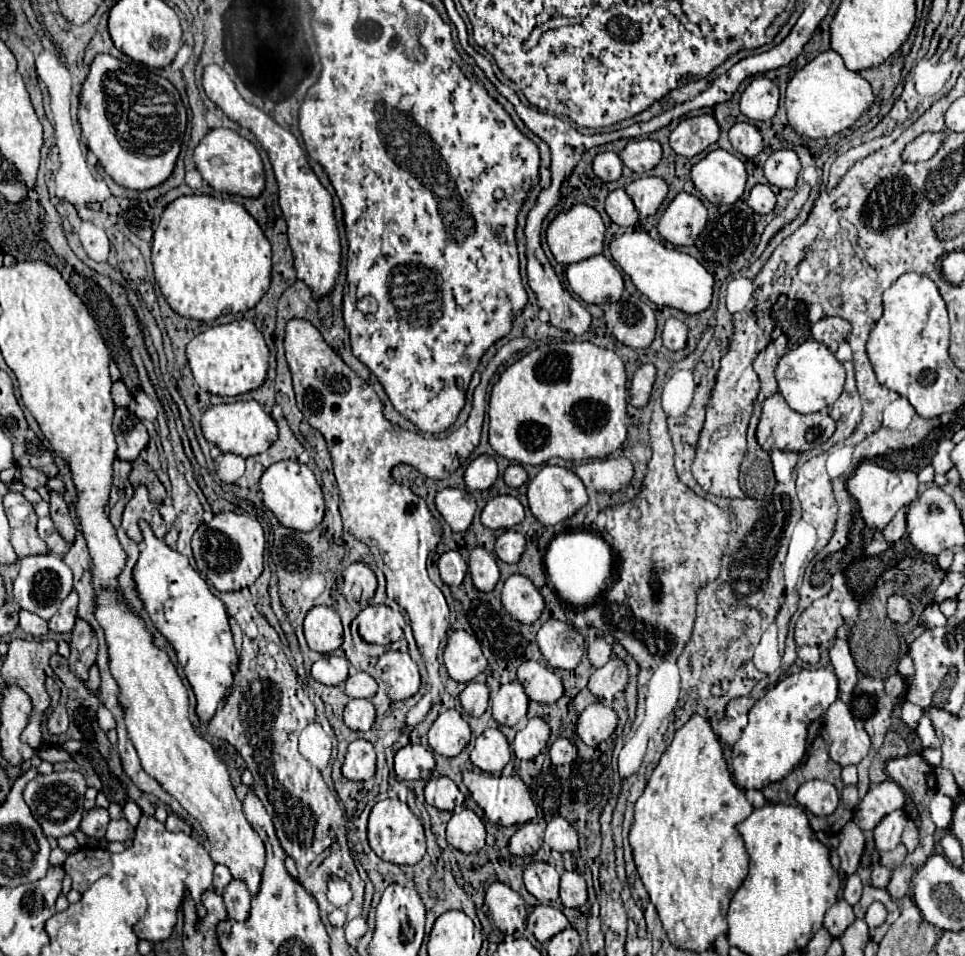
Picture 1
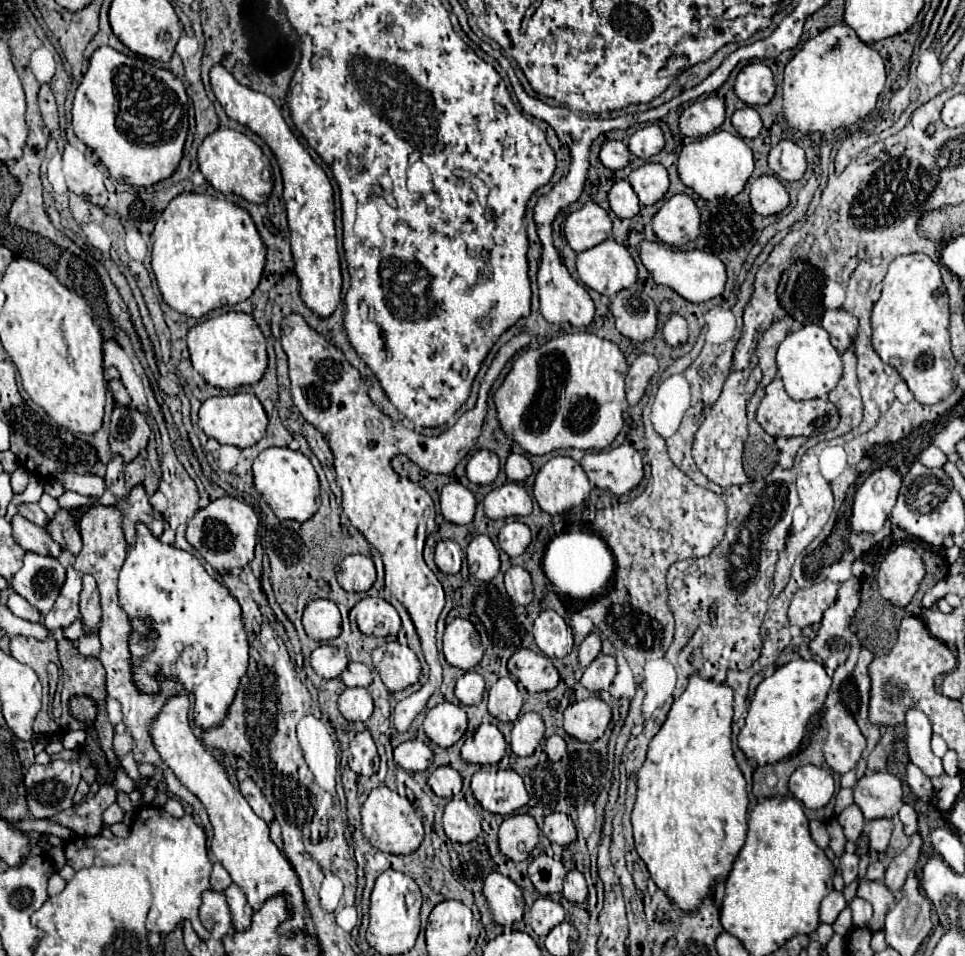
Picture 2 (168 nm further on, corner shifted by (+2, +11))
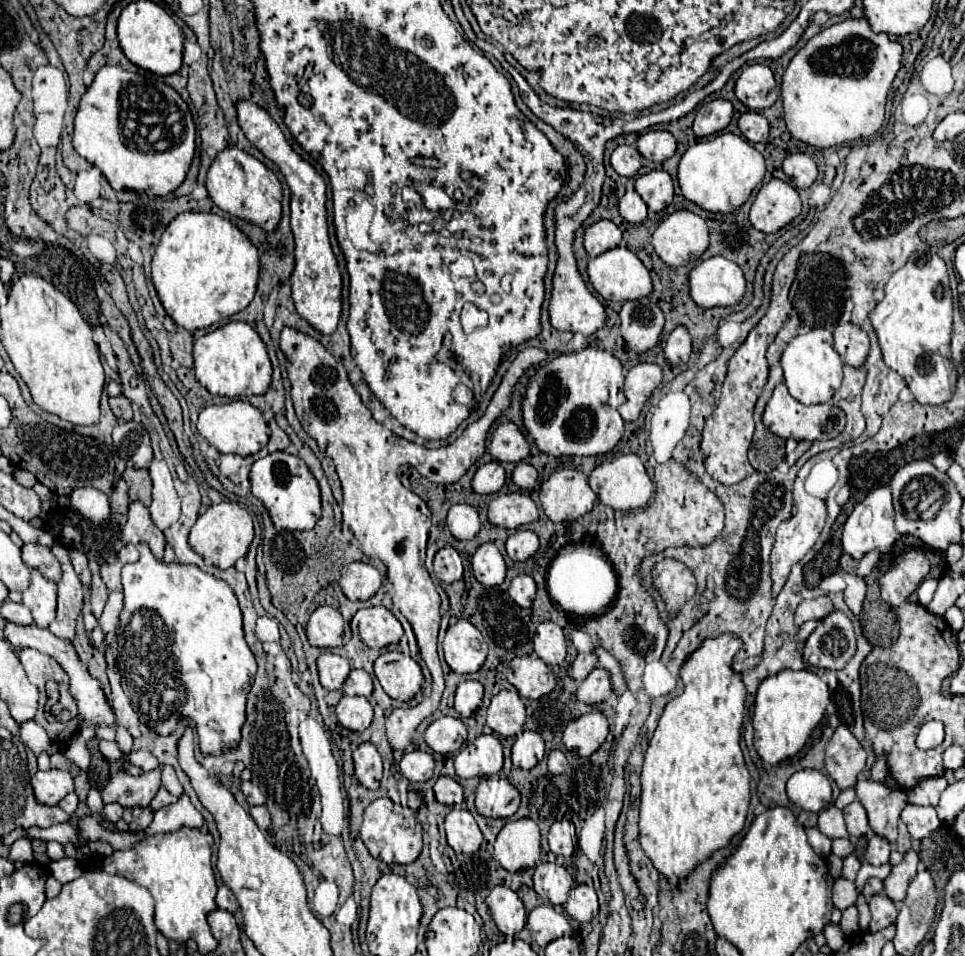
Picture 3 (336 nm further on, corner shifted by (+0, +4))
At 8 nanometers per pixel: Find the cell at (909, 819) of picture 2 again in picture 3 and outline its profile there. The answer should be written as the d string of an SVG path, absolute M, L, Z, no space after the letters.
M909 803L903 809L901 819L905 821L905 825L907 825L907 829L915 841L921 841L923 837L931 835L939 827L935 807L919 807L919 805Z

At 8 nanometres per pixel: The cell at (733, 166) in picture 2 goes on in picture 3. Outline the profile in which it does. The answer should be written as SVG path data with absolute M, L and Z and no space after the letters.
M733 133L715 135L697 145L691 145L679 161L679 187L687 201L693 201L711 213L731 213L741 207L753 189L765 177L763 155L745 139Z

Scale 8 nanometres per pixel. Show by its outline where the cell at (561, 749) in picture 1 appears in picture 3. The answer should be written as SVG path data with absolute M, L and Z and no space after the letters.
M559 749L551 751L549 757L547 757L547 763L549 763L549 771L551 771L553 775L561 775L561 771L565 771L565 765L567 765L565 753L559 751Z

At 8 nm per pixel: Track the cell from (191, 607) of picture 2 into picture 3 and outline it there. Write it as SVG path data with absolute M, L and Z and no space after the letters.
M139 543L137 549L141 553L139 561L127 563L121 569L125 607L115 645L121 687L131 699L139 721L157 735L171 735L177 721L189 719L195 723L203 755L221 755L235 749L245 723L247 693L257 671L255 657L243 637L243 617L237 597L223 579L201 571L197 565L161 563L153 557L147 543Z

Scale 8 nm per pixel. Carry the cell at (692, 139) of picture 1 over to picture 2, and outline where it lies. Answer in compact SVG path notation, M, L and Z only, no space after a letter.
M709 96L687 106L679 116L679 132L685 136L707 136L725 120L725 106L719 98Z

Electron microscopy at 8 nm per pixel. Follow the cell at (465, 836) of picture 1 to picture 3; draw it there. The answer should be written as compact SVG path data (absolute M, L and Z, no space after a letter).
M453 809L445 819L445 831L455 853L475 853L483 843L483 833L467 809Z

